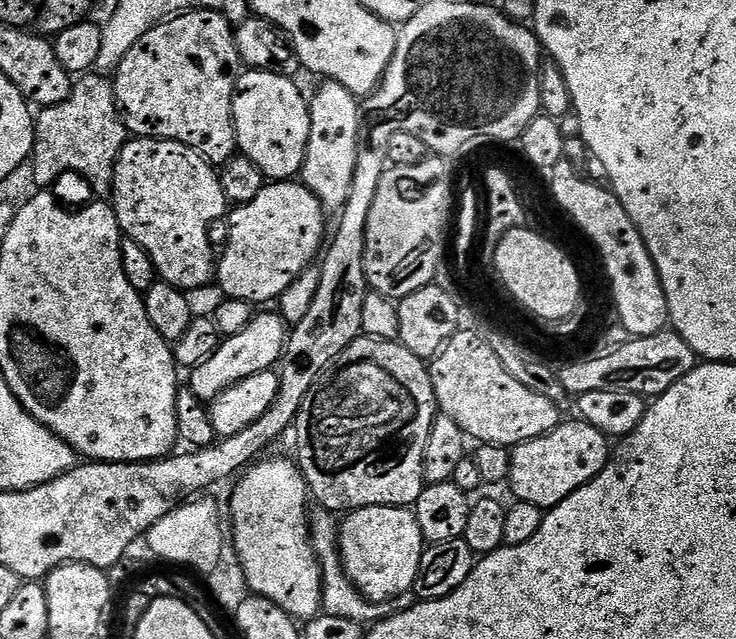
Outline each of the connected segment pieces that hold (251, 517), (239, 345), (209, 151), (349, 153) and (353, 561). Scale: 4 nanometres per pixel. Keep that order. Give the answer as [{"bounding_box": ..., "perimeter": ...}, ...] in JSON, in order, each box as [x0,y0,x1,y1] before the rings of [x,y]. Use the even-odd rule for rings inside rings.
[{"bounding_box":[230,458,323,620],"perimeter":[[[267,458],[253,463],[238,479],[230,500],[232,547],[238,557],[248,590],[267,598],[295,620],[309,620],[319,615],[323,601],[323,576],[320,562],[312,548],[310,524],[306,518],[306,502],[310,493],[299,465],[291,459]]]},{"bounding_box":[187,311,286,402],"perimeter":[[[275,311],[253,315],[246,330],[238,330],[238,334],[221,339],[219,348],[210,358],[206,358],[197,368],[187,373],[187,391],[205,402],[210,402],[222,394],[230,386],[250,378],[254,374],[275,369],[280,363],[280,355],[284,353],[286,343],[286,325],[284,319]]]},{"bounding_box":[114,12,241,166],"perimeter":[[[182,12],[154,26],[154,30],[142,34],[142,38],[134,42],[134,50],[122,58],[114,73],[116,106],[125,128],[133,137],[151,136],[154,140],[182,142],[193,148],[209,164],[223,166],[238,152],[232,121],[232,95],[241,68],[240,55],[236,49],[236,33],[221,12]]]},{"bounding_box":[299,80,361,213],"perimeter":[[[333,80],[321,83],[321,88],[313,96],[310,96],[308,113],[310,114],[310,142],[306,146],[306,158],[300,167],[299,179],[318,198],[318,202],[325,213],[339,213],[343,209],[346,198],[350,192],[354,178],[354,162],[358,156],[358,142],[360,136],[361,105],[357,97],[353,96],[346,86],[342,86]]]},{"bounding_box":[338,507,426,604],"perimeter":[[[411,507],[358,508],[343,520],[338,528],[340,563],[353,586],[375,604],[409,595],[426,547],[415,511]]]}]

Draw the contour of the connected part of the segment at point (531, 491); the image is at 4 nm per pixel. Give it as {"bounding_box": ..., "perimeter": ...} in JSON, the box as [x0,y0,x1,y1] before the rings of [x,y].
{"bounding_box":[506,419,610,510],"perimeter":[[[565,419],[546,435],[515,445],[511,449],[511,454],[512,461],[508,463],[510,474],[506,484],[507,487],[512,487],[513,497],[522,502],[530,502],[541,510],[547,510],[558,506],[567,496],[574,494],[574,490],[586,486],[586,482],[593,480],[608,465],[610,440],[609,437],[603,436],[598,430],[594,430],[594,426],[590,426],[582,419]]]}

